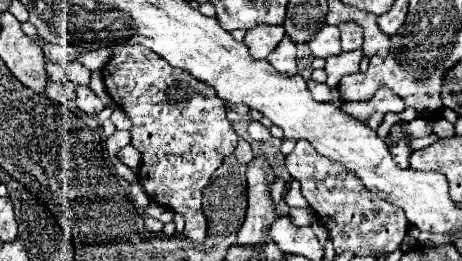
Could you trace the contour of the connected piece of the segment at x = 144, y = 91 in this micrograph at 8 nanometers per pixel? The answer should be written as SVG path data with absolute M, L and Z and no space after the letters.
M113 46L113 56L111 56L109 62L103 66L101 74L103 74L103 82L105 82L105 88L107 88L109 96L111 96L113 102L129 116L129 120L133 122L133 126L131 126L131 130L129 130L129 132L131 132L131 146L135 146L135 148L141 152L141 162L143 162L143 166L139 168L139 174L137 174L139 184L143 186L143 190L149 194L151 200L155 200L155 202L161 204L161 206L169 206L171 210L183 214L183 218L185 218L185 230L183 230L183 234L185 234L187 238L191 238L195 244L203 244L205 232L207 232L207 222L205 222L205 216L203 216L203 210L201 210L201 192L203 192L203 188L209 184L211 174L221 166L223 156L231 154L233 148L235 148L235 144L237 144L237 140L239 140L239 136L235 134L231 122L225 118L225 102L219 100L219 96L215 96L215 90L213 90L213 88L207 88L203 82L195 80L189 72L183 72L183 70L179 70L179 68L169 66L167 60L163 60L161 56L155 56L155 52L151 52L151 50L143 48L143 46Z

